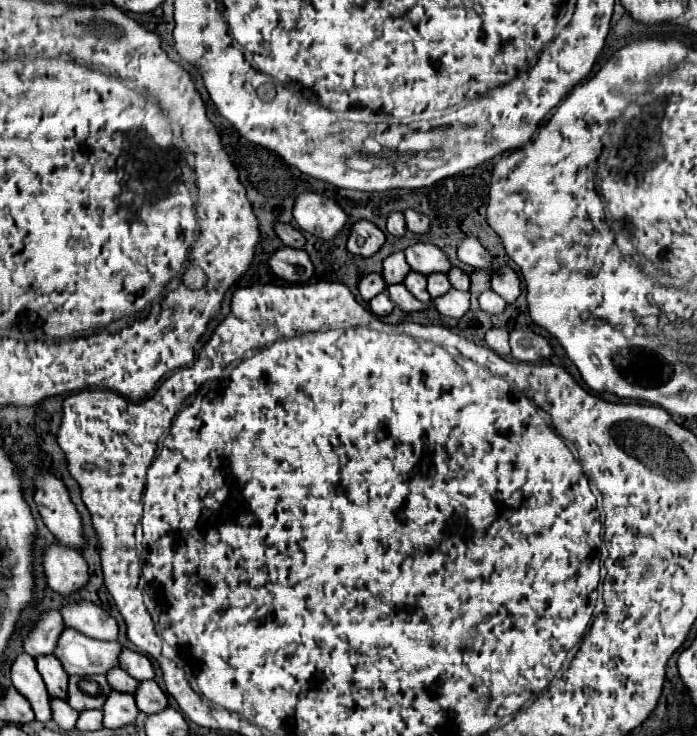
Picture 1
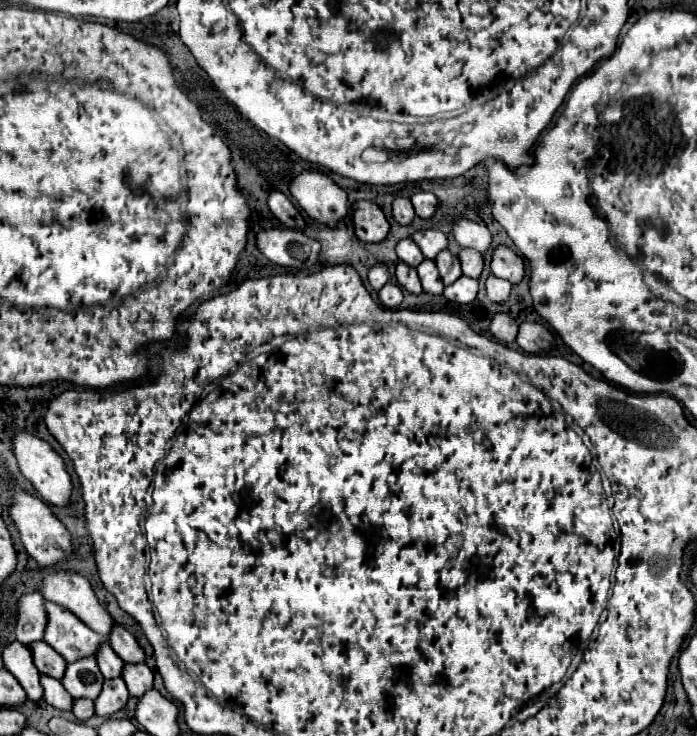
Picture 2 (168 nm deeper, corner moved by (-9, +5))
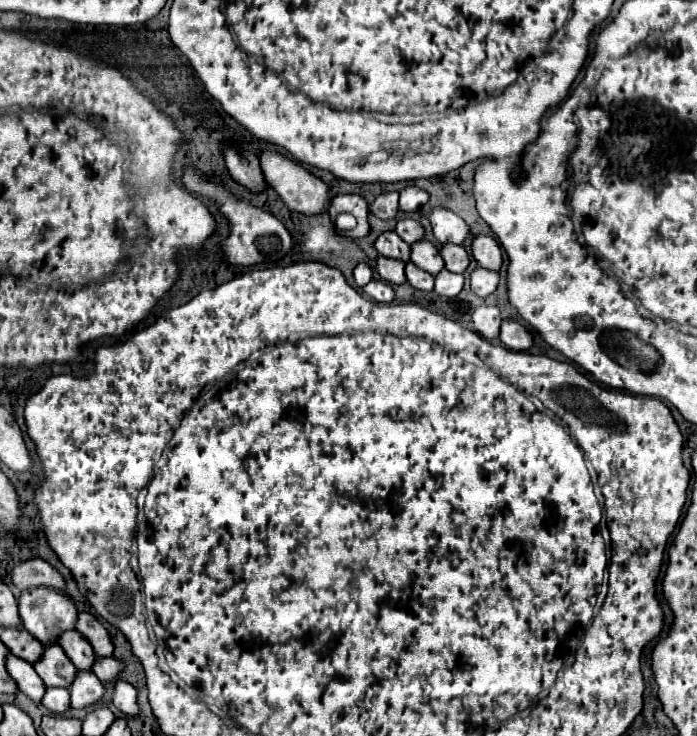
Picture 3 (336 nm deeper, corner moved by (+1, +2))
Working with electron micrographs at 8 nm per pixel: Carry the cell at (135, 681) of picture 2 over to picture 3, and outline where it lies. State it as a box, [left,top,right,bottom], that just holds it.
[92,657,124,683]

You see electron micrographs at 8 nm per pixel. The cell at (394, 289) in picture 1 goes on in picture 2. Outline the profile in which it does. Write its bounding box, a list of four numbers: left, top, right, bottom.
[396,262,424,296]

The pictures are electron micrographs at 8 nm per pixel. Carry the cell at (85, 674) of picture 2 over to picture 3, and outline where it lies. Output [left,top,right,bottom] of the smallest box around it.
[34,643,76,689]

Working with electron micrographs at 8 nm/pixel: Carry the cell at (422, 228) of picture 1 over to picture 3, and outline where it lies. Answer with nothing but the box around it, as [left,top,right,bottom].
[400,185,428,213]

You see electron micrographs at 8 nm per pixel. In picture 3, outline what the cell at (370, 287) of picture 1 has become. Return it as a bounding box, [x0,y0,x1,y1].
[354,263,372,287]

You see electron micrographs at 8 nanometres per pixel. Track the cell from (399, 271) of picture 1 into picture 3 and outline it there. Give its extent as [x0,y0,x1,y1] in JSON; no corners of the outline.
[374,231,410,261]

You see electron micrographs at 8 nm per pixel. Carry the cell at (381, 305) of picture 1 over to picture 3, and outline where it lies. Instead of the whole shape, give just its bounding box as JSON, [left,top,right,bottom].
[362,281,394,303]

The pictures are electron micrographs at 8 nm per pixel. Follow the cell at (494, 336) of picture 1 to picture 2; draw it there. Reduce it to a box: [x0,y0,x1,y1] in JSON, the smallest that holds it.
[490,314,518,344]

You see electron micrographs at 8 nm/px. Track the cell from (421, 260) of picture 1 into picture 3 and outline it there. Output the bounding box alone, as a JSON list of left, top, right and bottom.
[396,219,424,245]

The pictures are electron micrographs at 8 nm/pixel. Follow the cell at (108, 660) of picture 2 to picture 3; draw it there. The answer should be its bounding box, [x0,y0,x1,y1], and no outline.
[58,631,96,669]

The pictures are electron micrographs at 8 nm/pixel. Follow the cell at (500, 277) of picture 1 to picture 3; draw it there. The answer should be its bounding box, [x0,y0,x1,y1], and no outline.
[472,235,502,271]

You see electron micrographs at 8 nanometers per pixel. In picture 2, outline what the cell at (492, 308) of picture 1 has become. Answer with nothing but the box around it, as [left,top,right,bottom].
[486,276,512,302]

